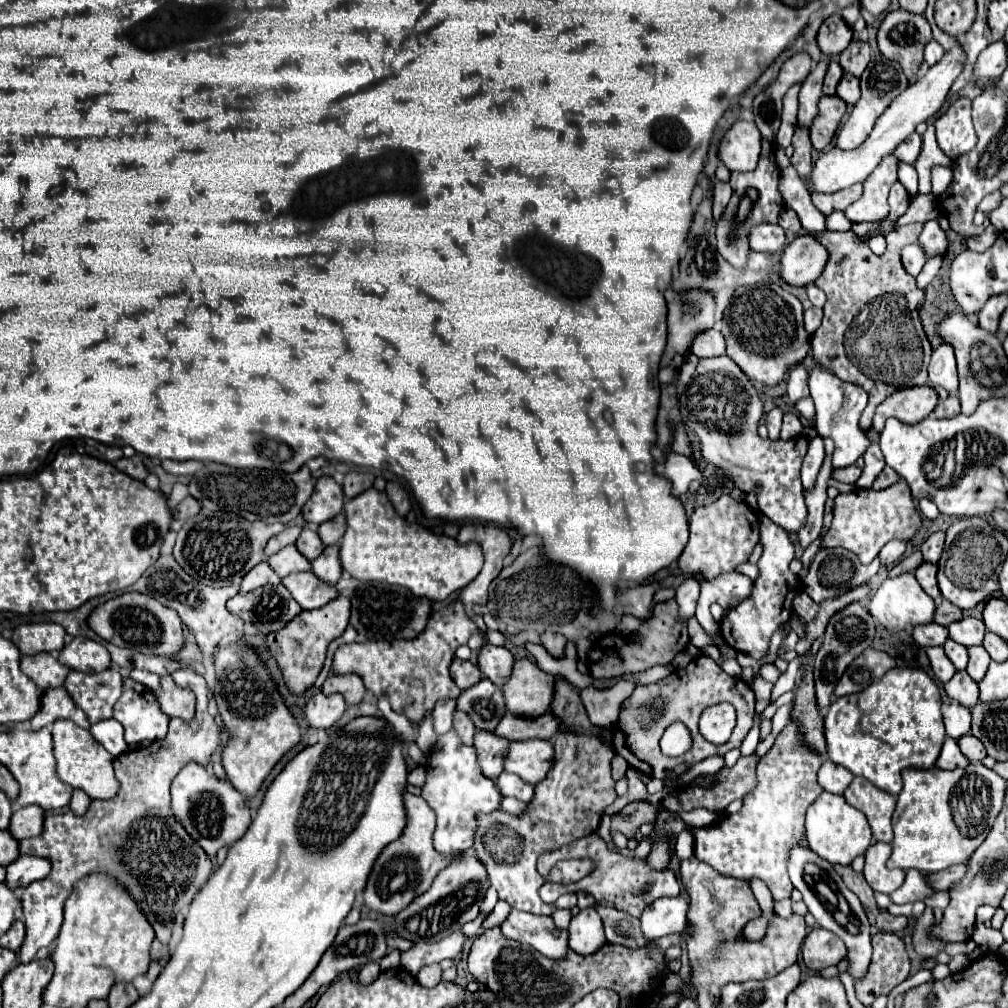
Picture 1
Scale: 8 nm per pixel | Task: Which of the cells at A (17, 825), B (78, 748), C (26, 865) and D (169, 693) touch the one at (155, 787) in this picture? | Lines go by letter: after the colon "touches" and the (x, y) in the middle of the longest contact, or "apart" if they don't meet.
A: touches (37, 835)
B: touches (116, 779)
C: touches (43, 877)
D: touches (194, 695)

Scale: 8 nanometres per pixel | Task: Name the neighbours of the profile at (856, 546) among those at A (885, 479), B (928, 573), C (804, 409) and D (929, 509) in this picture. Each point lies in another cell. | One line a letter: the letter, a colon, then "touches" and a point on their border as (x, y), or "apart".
A: touches (887, 487)
B: apart
C: apart
D: touches (920, 511)

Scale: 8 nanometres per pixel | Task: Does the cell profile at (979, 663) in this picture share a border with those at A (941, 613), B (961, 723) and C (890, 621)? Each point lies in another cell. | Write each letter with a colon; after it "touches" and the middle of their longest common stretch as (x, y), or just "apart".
A: apart
B: apart
C: apart

